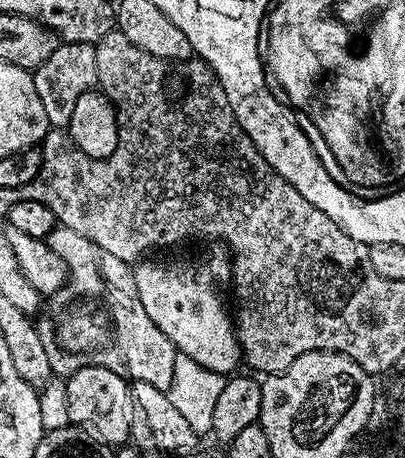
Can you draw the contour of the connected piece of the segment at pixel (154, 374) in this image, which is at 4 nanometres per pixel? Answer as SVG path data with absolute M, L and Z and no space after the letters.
M57 227L45 240L50 249L61 255L69 270L67 284L50 294L48 301L51 302L48 305L46 302L45 308L37 317L41 344L49 355L52 374L66 379L72 377L81 367L96 365L127 378L128 382L149 383L152 387L167 391L173 381L177 350L175 344L161 331L161 327L157 327L157 323L149 319L145 307L141 307L132 266L117 259L117 255L109 255L105 247L97 247L97 243L93 243L85 235L77 235L77 231L72 229Z

